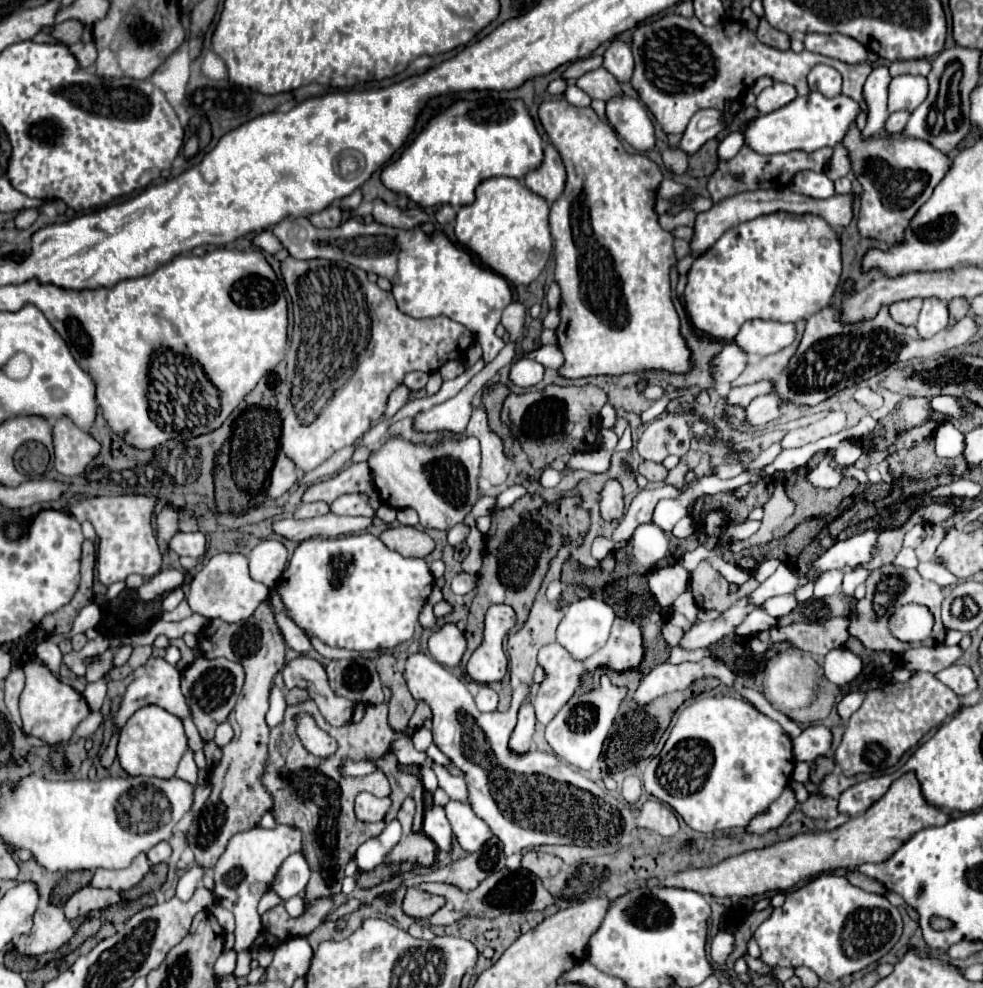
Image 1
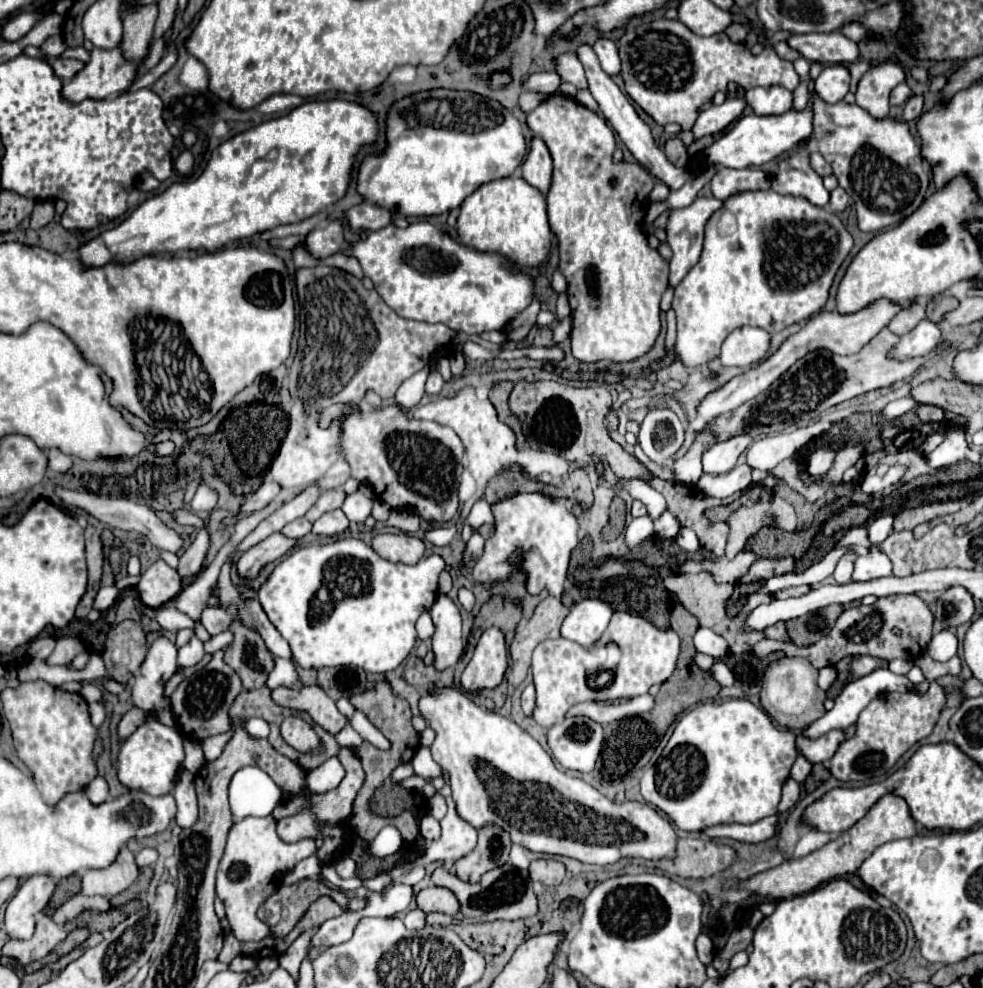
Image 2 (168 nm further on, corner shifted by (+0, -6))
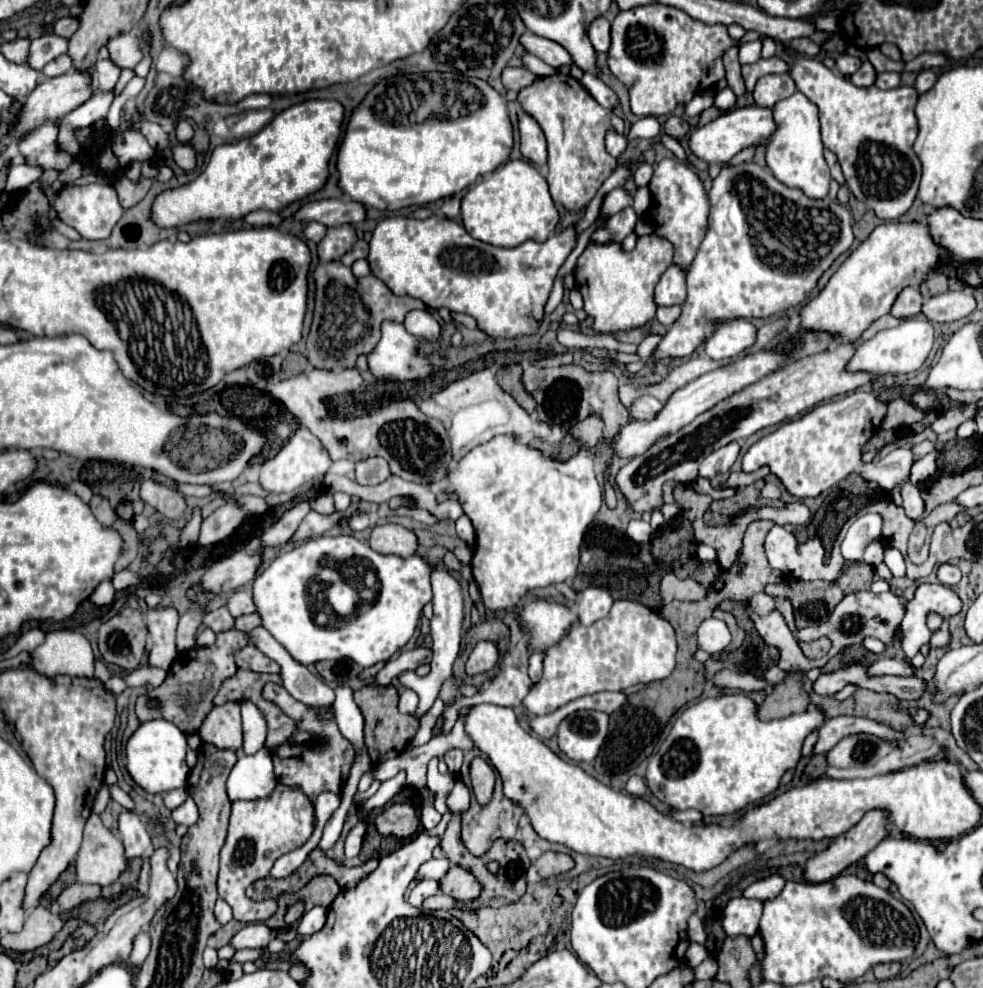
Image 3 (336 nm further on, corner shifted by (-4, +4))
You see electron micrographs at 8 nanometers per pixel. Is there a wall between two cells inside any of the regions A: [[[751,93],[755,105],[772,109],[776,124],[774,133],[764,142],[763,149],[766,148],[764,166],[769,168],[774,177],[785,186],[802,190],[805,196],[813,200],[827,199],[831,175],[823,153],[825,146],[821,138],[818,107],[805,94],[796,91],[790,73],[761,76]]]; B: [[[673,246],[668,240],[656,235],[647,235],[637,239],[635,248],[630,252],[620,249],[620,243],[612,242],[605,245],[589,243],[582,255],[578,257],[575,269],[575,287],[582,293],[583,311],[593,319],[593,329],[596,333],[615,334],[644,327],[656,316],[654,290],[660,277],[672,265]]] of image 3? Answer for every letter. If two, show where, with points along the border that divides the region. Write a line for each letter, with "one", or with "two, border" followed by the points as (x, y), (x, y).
A: two, border (795, 91), (782, 99), (770, 108)
B: one

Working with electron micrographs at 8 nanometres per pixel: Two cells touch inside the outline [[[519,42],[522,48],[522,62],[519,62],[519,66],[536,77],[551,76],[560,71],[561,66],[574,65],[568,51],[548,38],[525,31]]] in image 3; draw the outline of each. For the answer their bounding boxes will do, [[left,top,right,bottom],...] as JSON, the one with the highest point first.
[[519,31,574,71],[519,50,558,77]]

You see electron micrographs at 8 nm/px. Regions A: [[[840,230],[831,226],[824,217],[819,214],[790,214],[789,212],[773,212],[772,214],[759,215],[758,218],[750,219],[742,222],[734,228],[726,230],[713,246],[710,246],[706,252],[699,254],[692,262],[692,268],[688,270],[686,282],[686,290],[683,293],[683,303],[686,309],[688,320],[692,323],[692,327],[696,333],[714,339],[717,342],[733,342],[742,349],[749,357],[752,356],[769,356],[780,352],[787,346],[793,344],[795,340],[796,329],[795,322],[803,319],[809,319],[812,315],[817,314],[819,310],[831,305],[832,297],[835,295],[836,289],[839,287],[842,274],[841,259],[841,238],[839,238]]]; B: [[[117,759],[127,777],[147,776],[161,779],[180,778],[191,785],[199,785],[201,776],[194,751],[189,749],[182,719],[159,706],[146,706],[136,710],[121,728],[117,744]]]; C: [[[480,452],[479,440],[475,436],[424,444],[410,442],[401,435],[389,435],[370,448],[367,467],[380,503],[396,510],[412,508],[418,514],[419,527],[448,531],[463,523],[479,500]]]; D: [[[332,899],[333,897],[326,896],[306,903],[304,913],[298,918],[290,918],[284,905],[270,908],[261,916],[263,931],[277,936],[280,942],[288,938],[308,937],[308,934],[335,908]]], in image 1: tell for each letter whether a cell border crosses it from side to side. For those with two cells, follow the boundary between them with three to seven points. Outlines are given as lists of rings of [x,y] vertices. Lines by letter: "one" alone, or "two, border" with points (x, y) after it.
A: two, border (793, 323), (757, 317), (748, 319), (739, 327), (733, 340)
B: two, border (188, 748), (179, 759), (174, 772), (175, 776)
C: one
D: one

